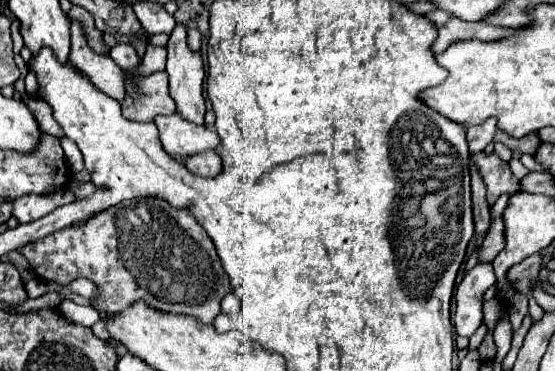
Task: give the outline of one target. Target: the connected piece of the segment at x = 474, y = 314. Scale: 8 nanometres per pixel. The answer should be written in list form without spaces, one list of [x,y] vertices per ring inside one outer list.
[[[487,263],[475,265],[457,287],[455,299],[457,299],[457,311],[453,325],[459,335],[471,337],[475,329],[483,321],[483,295],[485,291],[495,285],[495,273],[493,267]]]

